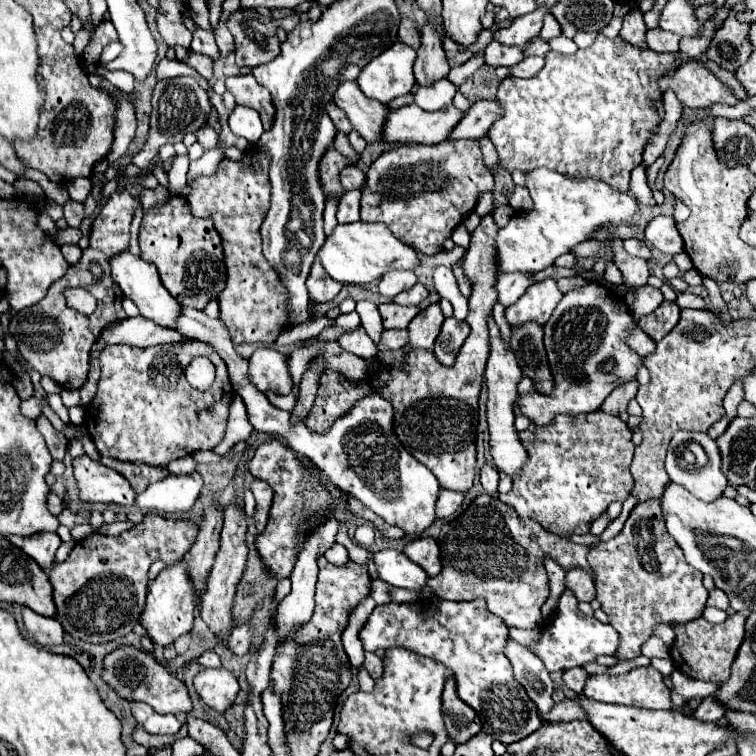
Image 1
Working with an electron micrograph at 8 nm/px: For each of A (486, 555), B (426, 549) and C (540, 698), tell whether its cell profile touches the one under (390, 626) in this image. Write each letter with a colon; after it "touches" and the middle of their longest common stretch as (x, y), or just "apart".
A: touches (474, 599)
B: apart
C: touches (516, 679)

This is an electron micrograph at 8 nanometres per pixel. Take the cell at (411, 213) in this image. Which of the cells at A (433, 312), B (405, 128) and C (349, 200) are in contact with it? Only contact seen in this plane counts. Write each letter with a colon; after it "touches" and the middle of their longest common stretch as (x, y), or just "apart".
A: apart
B: touches (422, 143)
C: touches (360, 203)

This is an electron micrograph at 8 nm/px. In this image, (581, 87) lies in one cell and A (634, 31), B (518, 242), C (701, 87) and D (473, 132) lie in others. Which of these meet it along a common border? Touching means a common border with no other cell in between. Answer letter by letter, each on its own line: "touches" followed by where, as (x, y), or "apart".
A: touches (631, 44)
B: touches (579, 177)
C: touches (658, 85)
D: touches (499, 118)

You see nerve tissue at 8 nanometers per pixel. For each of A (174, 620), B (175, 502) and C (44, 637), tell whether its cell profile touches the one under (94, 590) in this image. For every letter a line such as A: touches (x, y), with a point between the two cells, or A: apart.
A: touches (145, 593)
B: touches (162, 514)
C: touches (61, 626)

